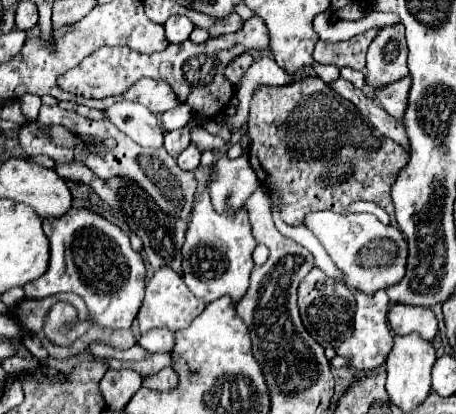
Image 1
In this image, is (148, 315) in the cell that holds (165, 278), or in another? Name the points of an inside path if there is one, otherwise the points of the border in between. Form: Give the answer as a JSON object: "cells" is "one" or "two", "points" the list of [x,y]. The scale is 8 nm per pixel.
{"cells":"one","points":[[159,301]]}

